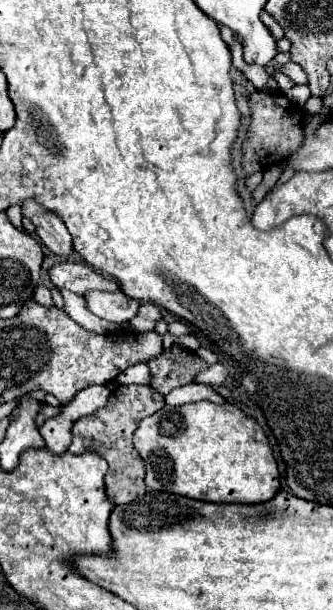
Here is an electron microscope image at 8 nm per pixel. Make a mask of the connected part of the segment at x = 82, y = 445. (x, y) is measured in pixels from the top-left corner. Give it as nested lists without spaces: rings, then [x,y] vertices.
[[[118,386],[104,408],[80,418],[72,426],[72,444],[68,452],[82,454],[84,450],[100,454],[108,462],[106,472],[106,496],[112,504],[128,504],[148,492],[144,484],[144,464],[132,446],[132,434],[138,422],[164,406],[164,396],[150,386]]]

